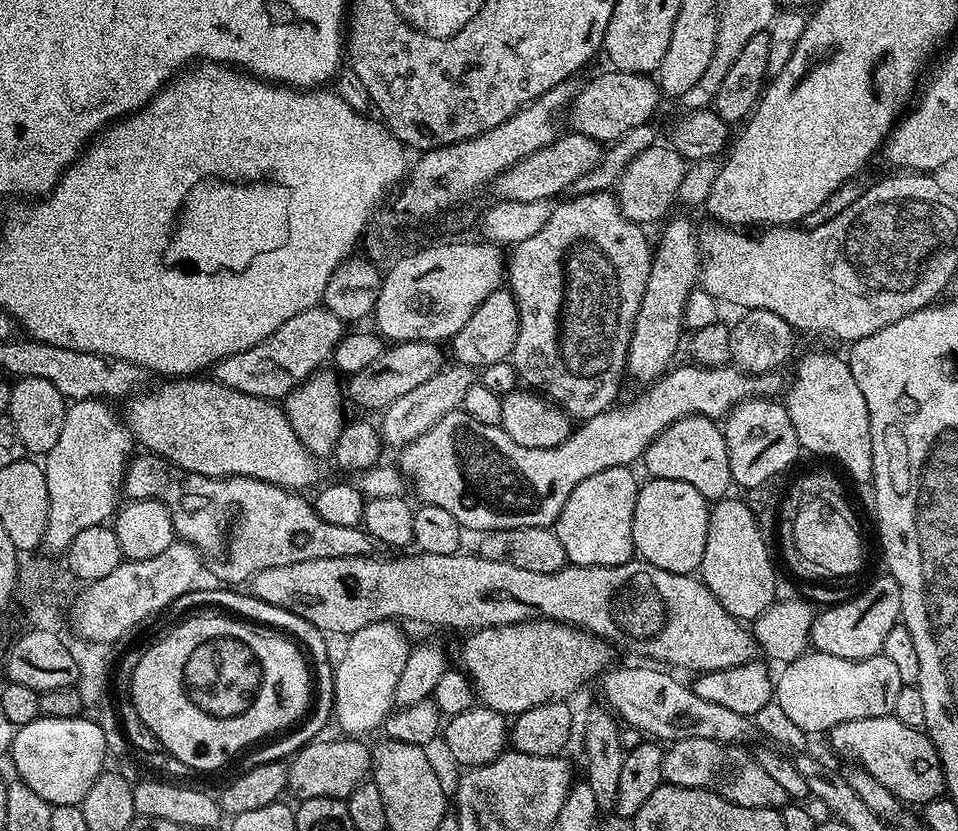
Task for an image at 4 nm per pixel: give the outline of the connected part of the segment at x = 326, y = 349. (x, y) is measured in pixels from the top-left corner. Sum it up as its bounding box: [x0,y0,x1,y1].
[214,306,345,402]

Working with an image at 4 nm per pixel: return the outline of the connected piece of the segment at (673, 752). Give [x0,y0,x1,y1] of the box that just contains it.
[664,738,789,809]

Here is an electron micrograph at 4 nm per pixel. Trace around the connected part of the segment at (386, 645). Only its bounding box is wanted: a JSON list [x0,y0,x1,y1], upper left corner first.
[334,620,410,738]

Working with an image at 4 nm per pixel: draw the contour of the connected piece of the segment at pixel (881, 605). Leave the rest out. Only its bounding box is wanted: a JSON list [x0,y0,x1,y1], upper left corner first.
[811,574,901,660]

